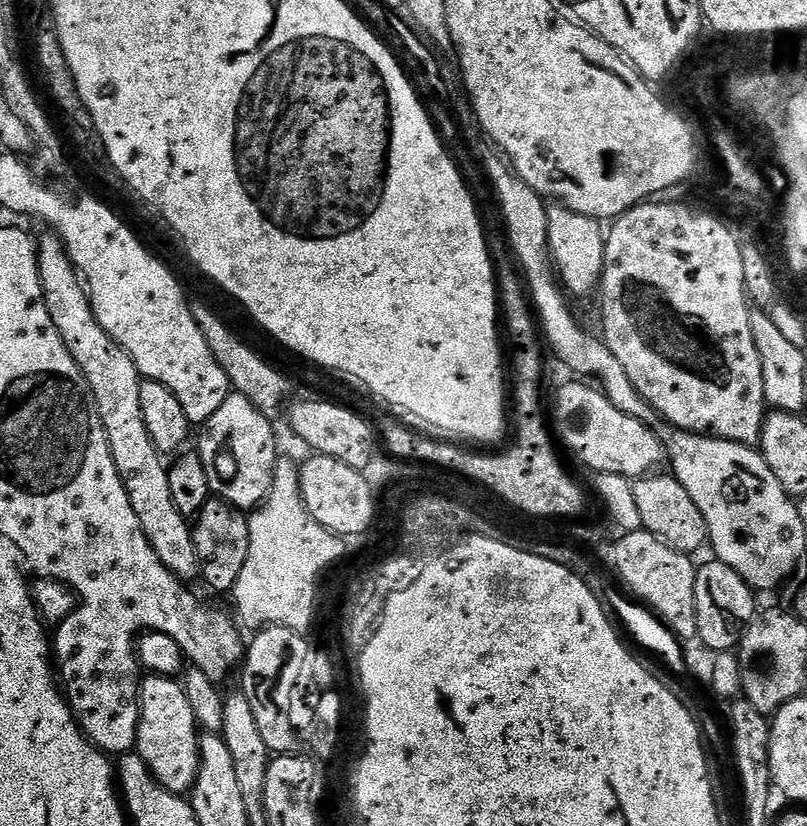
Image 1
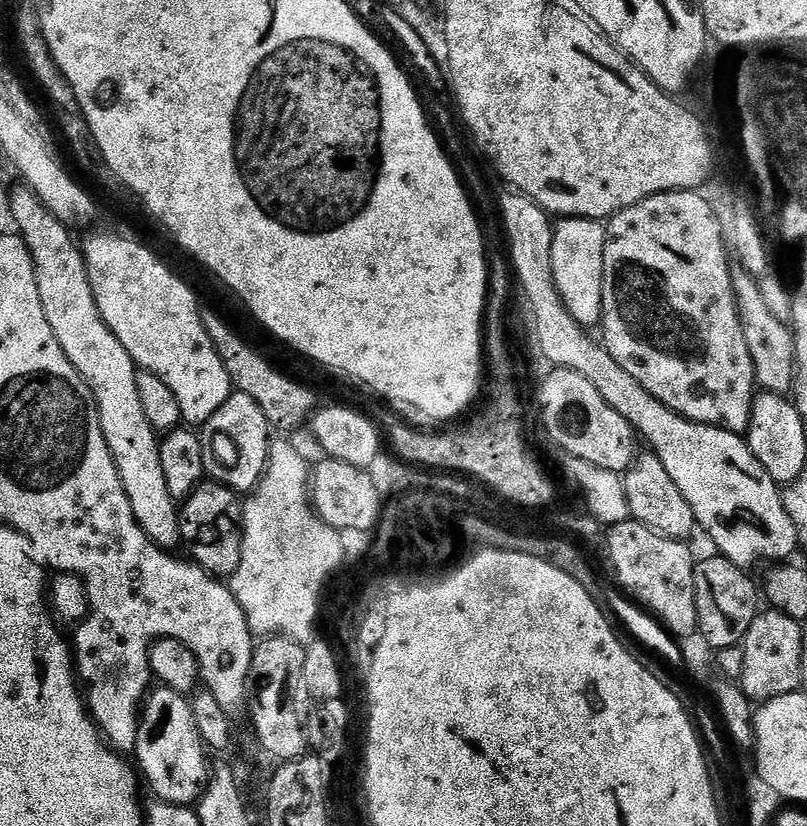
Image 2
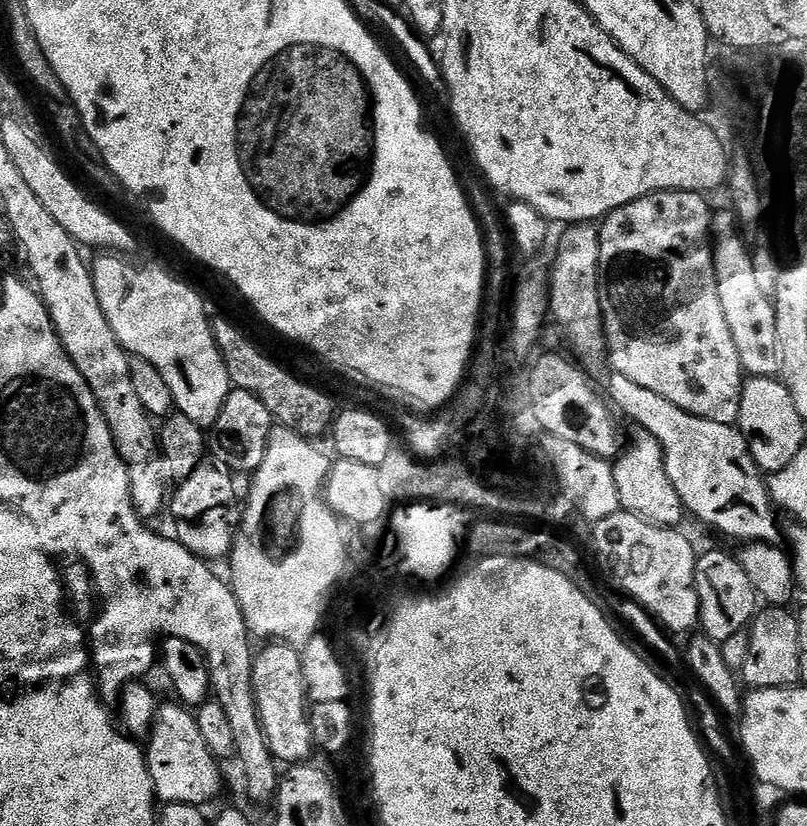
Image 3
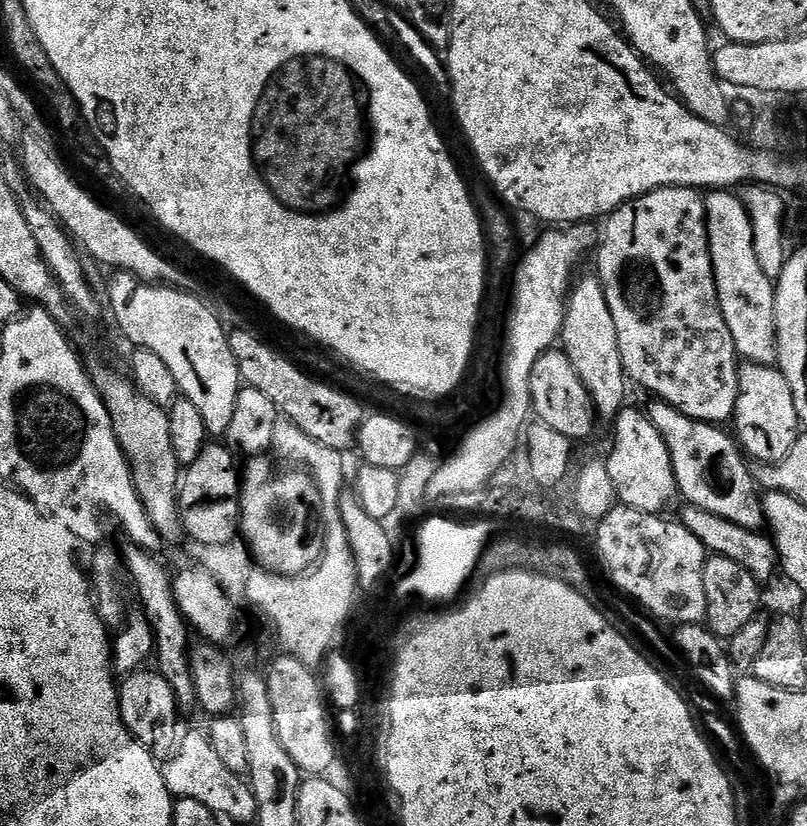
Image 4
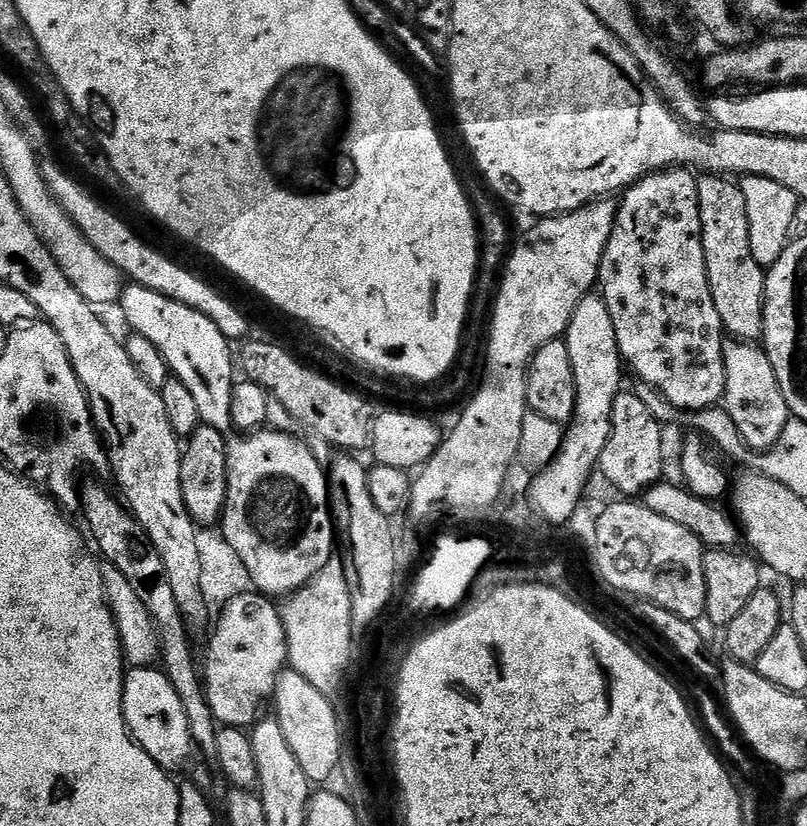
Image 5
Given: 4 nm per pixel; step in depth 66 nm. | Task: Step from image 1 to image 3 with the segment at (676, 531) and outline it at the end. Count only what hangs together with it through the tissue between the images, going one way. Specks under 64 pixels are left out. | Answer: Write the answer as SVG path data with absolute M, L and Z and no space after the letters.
M633 427L632 441L616 457L612 464L614 480L617 482L620 507L625 512L634 514L651 524L661 524L663 528L676 528L686 517L686 509L678 498L678 490L674 490L674 482L670 482L670 474L666 474L666 462L662 454L662 446L654 434L644 428Z

